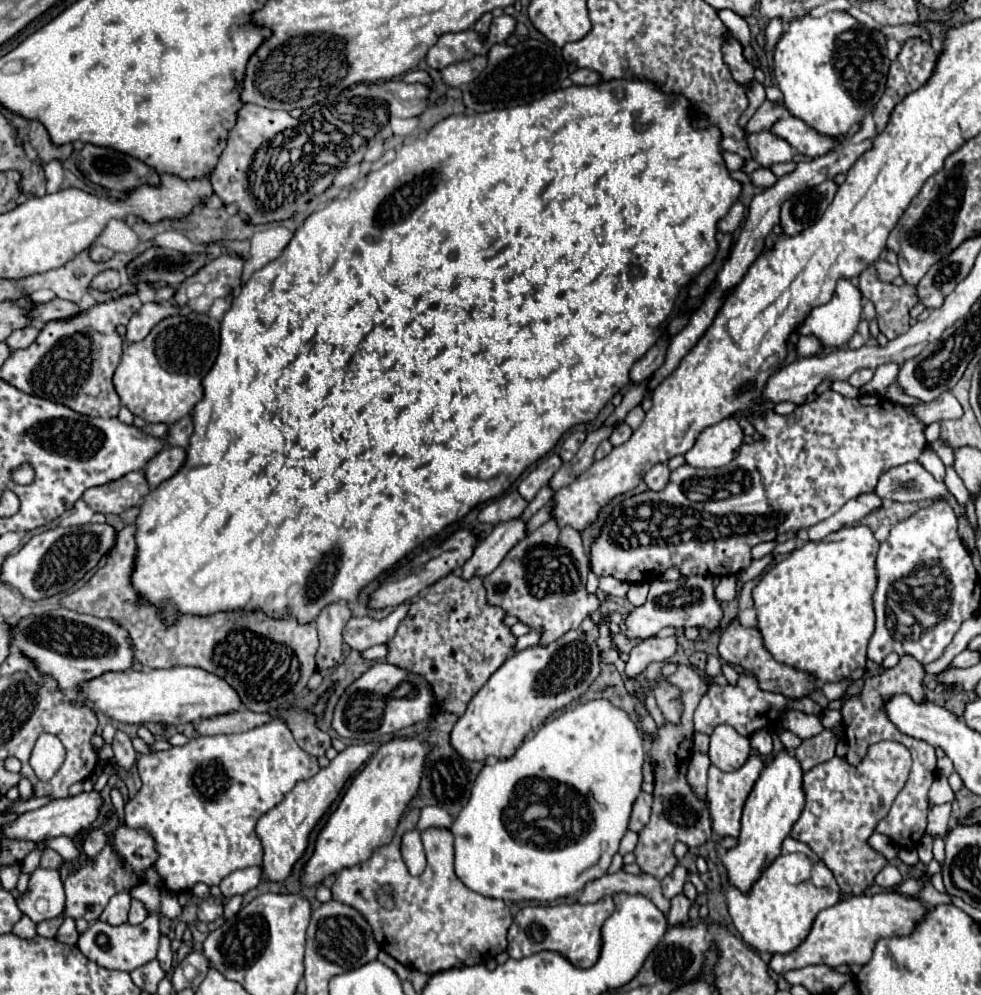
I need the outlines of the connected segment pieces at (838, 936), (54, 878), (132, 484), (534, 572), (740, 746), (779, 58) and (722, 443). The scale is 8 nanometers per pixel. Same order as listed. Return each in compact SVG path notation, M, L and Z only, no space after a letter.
M896 890L878 892L874 896L850 896L840 900L838 904L822 910L814 920L814 928L808 938L790 954L774 954L770 960L770 970L776 974L784 974L792 968L804 968L808 964L824 964L830 968L838 968L840 964L848 964L860 968L870 962L874 946L882 938L890 936L910 936L918 922L926 916L928 906L916 896L904 896Z
M44 868L34 870L28 892L18 898L18 908L34 922L64 916L64 886L60 872Z
M128 472L118 480L112 480L102 486L88 488L82 494L82 500L100 514L120 514L132 506L138 506L142 496L150 492L148 482L142 472Z
M548 520L530 538L522 538L482 582L488 604L500 606L508 616L516 616L532 632L540 634L538 644L548 646L562 634L578 630L582 620L598 610L600 600L596 594L588 594L586 576L588 556L580 534L574 528L560 528L556 520Z
M718 726L712 736L710 736L710 762L714 766L718 766L720 770L738 770L750 756L750 750L748 750L748 738L746 736L740 736L732 726Z
M828 12L822 18L804 16L794 20L788 34L780 38L774 50L774 78L780 92L784 94L786 110L792 116L804 120L818 134L836 140L846 138L856 126L862 124L866 114L874 112L886 88L888 66L886 38L880 32L868 32L868 28L848 12Z
M726 418L704 428L684 458L694 468L720 468L736 456L738 446L742 446L742 428L734 418Z

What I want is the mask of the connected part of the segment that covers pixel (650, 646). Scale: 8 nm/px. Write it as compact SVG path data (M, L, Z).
M678 628L678 632L674 636L668 638L648 638L640 644L636 644L630 654L628 654L628 662L626 662L626 676L638 676L650 662L664 662L670 659L678 648L678 636L684 632L684 628Z

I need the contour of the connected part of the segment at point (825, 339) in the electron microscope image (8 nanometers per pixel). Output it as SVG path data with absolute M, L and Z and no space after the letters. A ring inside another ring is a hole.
M840 280L832 300L812 308L796 332L800 336L814 336L822 346L838 348L854 336L860 312L860 290L856 290L850 280Z

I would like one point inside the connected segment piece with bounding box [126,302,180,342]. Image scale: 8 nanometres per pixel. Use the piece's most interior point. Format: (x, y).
(150, 314)

